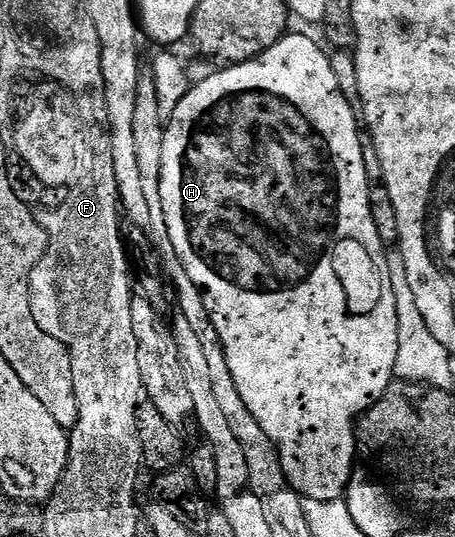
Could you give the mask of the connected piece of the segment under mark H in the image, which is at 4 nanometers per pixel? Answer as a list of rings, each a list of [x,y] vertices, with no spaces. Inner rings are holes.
[[[290,32],[263,54],[247,62],[215,69],[208,80],[191,86],[184,100],[176,104],[176,112],[172,112],[165,123],[163,146],[170,150],[170,154],[166,154],[170,162],[166,162],[166,170],[160,168],[159,182],[172,247],[186,267],[188,277],[203,296],[204,307],[219,333],[236,389],[278,451],[286,480],[302,498],[336,502],[345,495],[346,486],[356,469],[356,423],[365,410],[380,400],[382,393],[396,378],[397,314],[396,297],[389,279],[388,264],[385,263],[386,250],[382,246],[382,234],[378,231],[379,219],[370,206],[372,185],[366,178],[364,156],[361,154],[360,118],[340,92],[330,57],[308,35]],[[222,274],[226,274],[226,278],[234,274],[234,282],[222,282]]]

